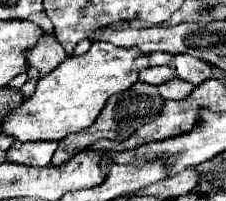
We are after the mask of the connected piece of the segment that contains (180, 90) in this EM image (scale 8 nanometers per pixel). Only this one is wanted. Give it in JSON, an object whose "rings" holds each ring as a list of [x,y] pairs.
{"rings":[[[171,79],[171,83],[161,83],[157,87],[159,95],[163,95],[163,99],[185,99],[189,93],[191,93],[193,85],[187,83],[187,81],[181,81],[181,79]]]}

